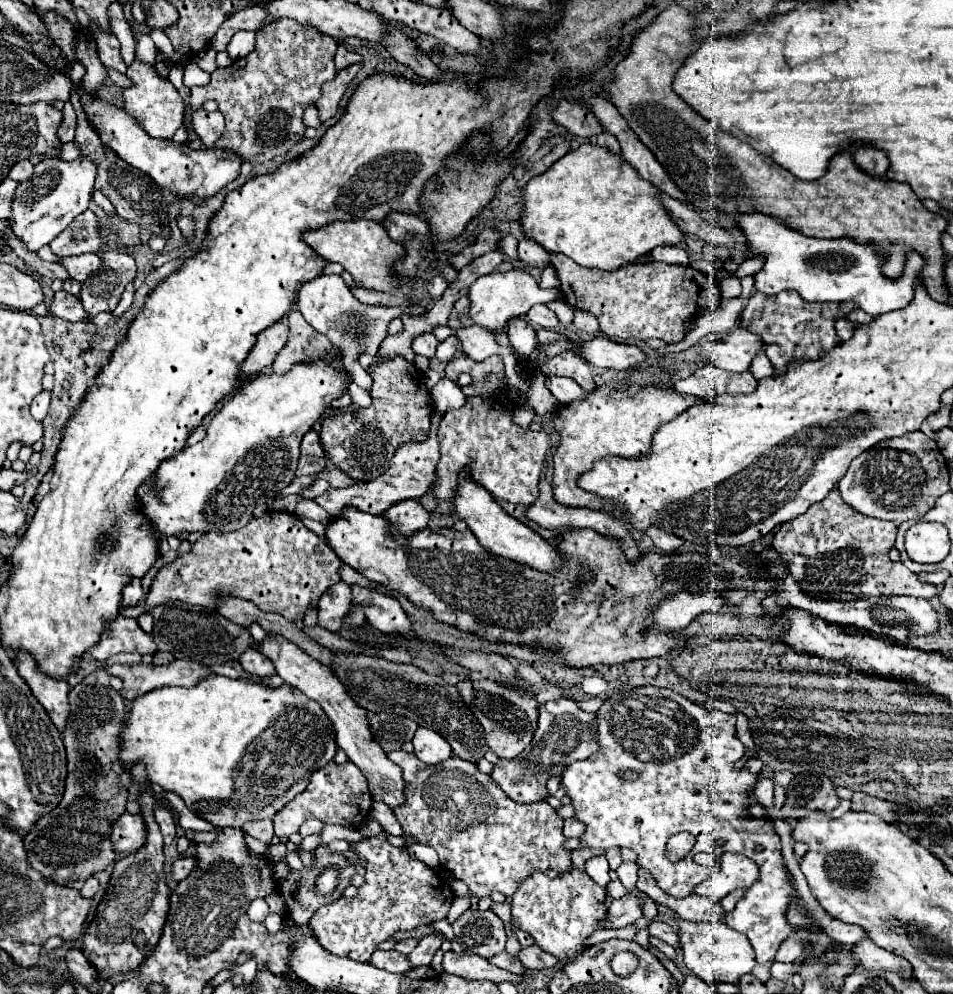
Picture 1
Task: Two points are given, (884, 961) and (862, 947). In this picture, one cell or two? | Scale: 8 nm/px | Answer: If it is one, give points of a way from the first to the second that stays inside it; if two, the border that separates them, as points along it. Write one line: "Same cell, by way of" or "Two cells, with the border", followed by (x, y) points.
Same cell, by way of (874, 955)

